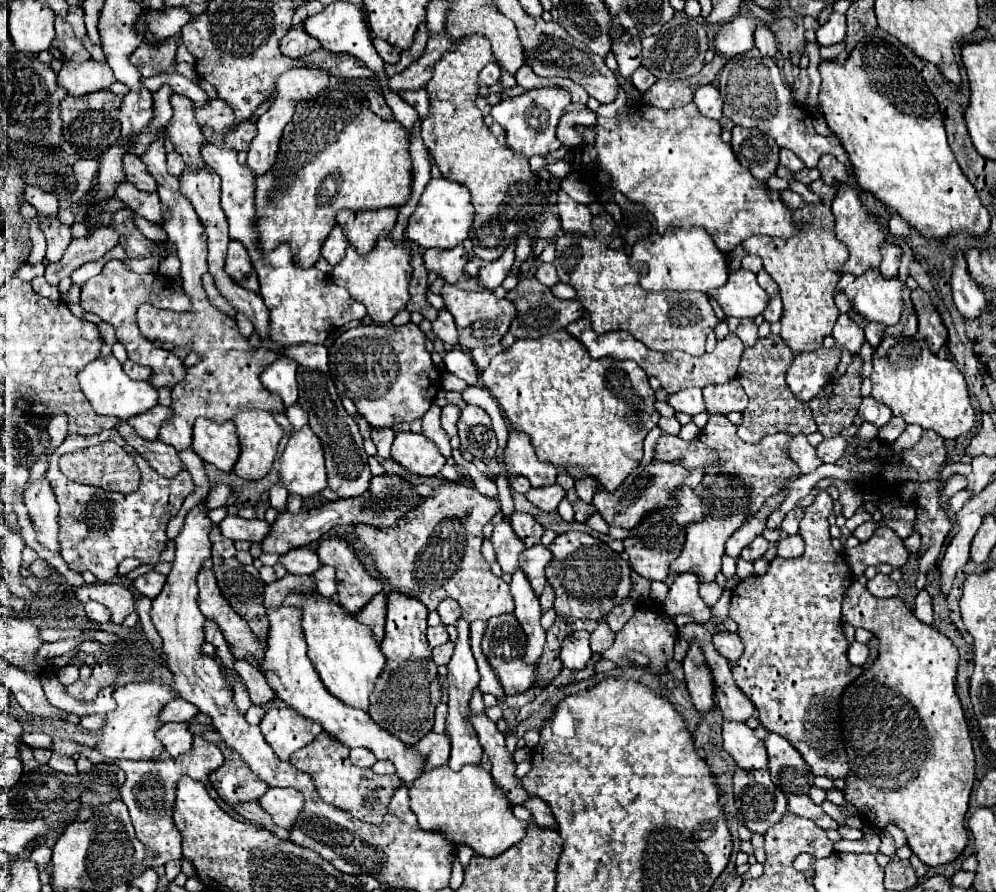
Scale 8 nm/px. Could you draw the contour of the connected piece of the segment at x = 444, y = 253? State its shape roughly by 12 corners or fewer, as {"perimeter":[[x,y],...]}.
{"perimeter":[[463,245],[427,249],[423,259],[449,283],[465,273],[469,255]]}

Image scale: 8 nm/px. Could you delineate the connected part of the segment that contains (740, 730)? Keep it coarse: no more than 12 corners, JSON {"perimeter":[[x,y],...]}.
{"perimeter":[[723,721],[723,749],[747,771],[767,767],[745,723]]}

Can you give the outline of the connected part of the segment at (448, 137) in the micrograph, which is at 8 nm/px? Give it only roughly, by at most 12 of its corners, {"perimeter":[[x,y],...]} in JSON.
{"perimeter":[[483,35],[445,51],[427,83],[423,143],[475,207],[481,261],[527,231],[555,239],[525,157],[475,107],[493,61]]}

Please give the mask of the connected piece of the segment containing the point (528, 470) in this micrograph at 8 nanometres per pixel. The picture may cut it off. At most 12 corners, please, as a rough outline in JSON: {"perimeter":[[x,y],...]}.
{"perimeter":[[509,431],[503,451],[507,471],[531,487],[553,485],[557,469],[541,463],[529,437]]}

